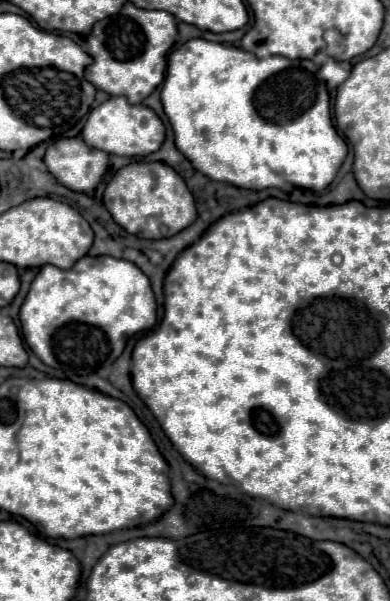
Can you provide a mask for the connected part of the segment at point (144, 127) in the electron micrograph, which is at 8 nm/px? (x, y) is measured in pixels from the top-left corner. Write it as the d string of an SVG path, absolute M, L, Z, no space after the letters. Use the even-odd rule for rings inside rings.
M115 96L89 112L89 118L85 122L81 136L83 136L85 144L89 144L91 148L97 148L97 150L103 150L103 152L109 152L115 156L145 158L163 146L165 124L151 108L147 108L143 104L133 106L123 96Z

